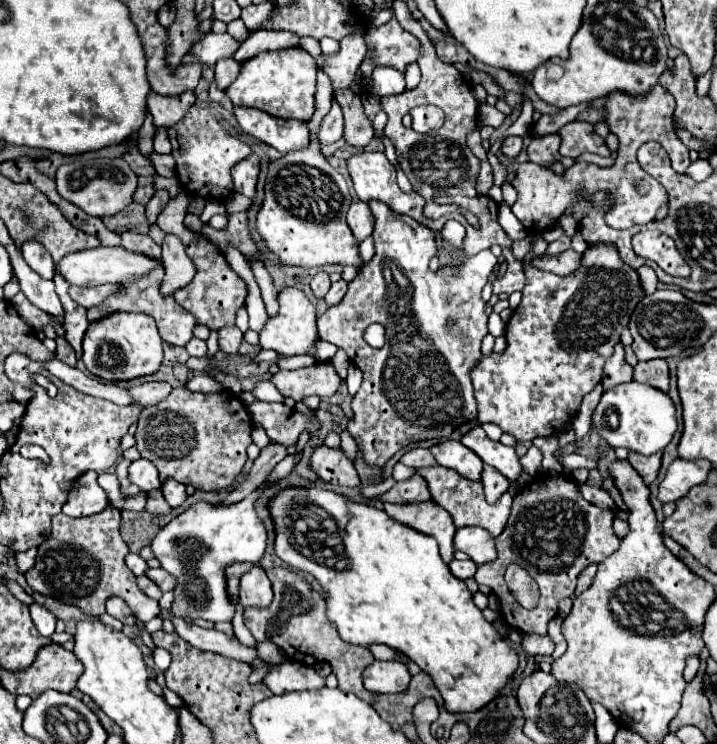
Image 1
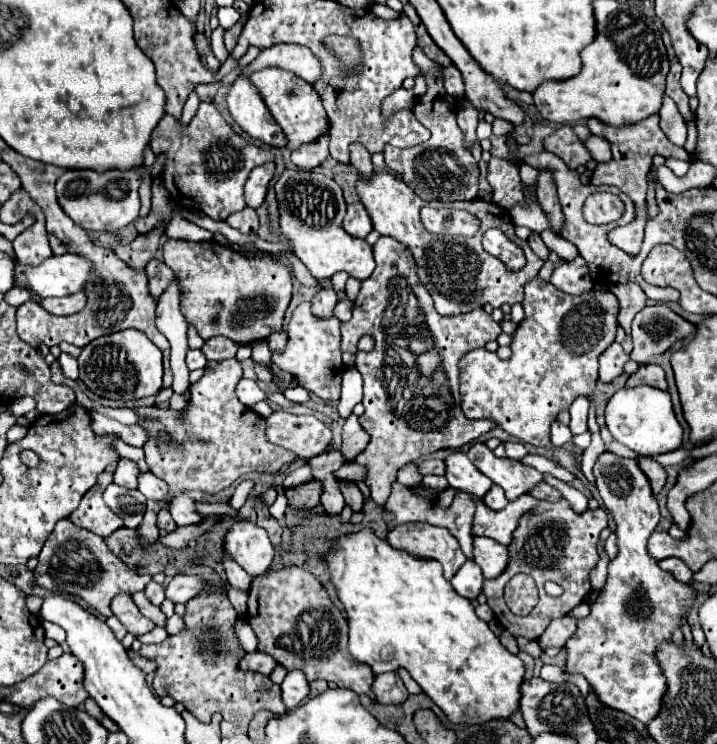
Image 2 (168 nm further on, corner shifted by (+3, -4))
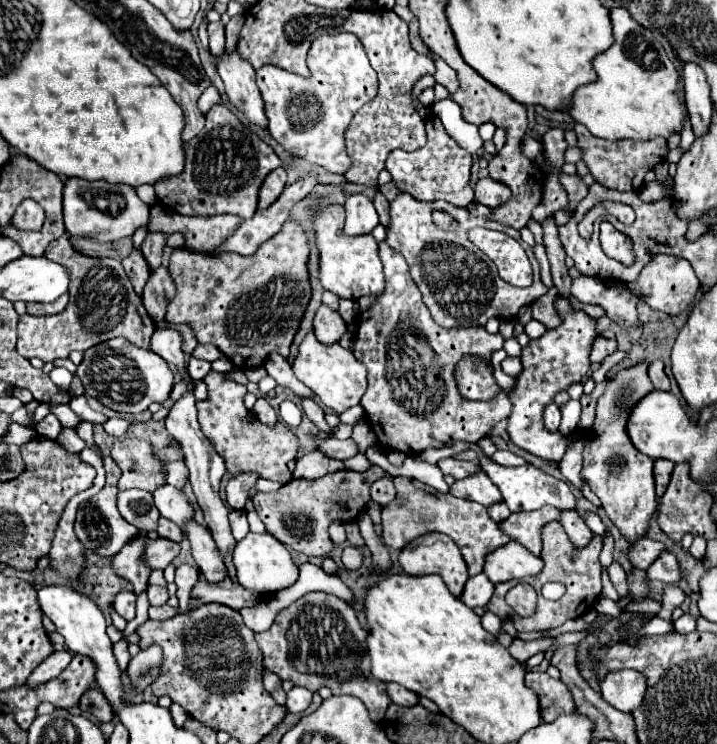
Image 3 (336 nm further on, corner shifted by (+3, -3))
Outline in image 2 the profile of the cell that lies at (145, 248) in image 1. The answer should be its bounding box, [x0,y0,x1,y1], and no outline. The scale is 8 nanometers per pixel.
[146,258,174,298]

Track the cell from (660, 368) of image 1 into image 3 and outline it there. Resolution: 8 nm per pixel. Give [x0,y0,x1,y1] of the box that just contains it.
[648,361,670,391]

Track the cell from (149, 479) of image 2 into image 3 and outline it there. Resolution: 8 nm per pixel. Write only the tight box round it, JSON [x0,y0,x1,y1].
[152,485,194,537]

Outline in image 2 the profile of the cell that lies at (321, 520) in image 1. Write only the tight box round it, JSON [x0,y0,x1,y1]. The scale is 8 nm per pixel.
[304,530,524,724]

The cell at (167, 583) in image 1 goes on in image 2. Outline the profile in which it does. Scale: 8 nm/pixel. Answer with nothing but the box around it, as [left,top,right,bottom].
[164,576,210,604]

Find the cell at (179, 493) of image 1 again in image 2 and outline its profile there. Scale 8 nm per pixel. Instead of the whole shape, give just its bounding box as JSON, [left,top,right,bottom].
[168,494,202,526]

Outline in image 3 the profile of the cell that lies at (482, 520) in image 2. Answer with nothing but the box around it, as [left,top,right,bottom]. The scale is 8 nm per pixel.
[500,505,560,555]

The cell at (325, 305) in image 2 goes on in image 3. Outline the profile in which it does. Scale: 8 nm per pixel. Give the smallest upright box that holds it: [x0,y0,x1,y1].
[314,305,346,345]

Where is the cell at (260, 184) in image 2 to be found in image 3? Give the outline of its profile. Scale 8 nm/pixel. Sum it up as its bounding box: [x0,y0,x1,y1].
[258,167,288,209]

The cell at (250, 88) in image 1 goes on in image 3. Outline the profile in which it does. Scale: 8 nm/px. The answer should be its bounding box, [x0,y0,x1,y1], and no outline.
[258,33,376,175]

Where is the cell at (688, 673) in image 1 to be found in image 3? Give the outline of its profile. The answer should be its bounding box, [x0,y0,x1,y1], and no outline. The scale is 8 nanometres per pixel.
[658,585,686,621]

